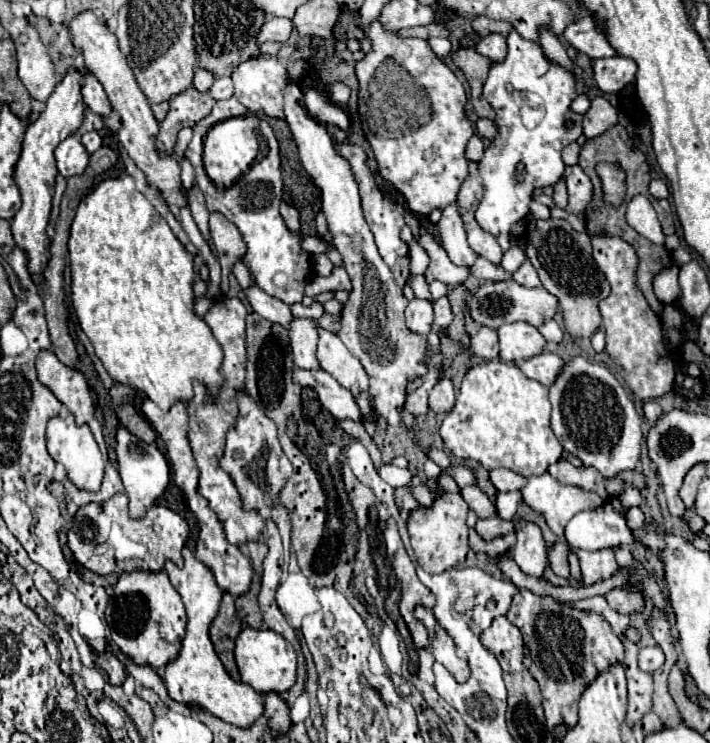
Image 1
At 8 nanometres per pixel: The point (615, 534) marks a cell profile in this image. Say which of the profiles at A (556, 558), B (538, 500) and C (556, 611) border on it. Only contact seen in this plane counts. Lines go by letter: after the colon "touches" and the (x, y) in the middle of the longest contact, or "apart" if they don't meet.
A: touches (566, 542)
B: touches (580, 512)
C: apart

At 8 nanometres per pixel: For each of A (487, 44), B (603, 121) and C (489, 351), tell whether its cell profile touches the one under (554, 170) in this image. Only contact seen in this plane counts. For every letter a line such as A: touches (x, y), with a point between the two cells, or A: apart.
A: touches (506, 53)
B: touches (582, 124)
C: apart

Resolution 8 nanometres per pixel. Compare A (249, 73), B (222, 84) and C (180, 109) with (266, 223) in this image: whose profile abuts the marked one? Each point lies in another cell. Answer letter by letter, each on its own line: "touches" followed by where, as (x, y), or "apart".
A: touches (241, 103)
B: touches (224, 98)
C: touches (205, 115)

